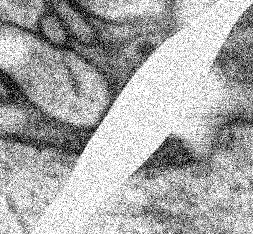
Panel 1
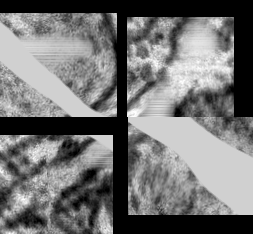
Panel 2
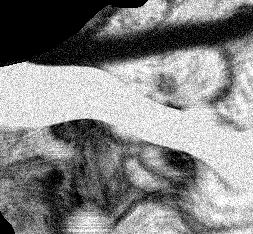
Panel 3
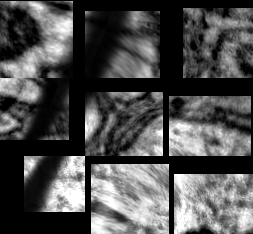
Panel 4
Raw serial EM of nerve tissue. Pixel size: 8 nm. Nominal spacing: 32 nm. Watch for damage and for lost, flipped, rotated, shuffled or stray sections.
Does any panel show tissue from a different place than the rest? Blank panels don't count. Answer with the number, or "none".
2

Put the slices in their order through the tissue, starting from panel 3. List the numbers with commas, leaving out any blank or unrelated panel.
3, 4, 1

